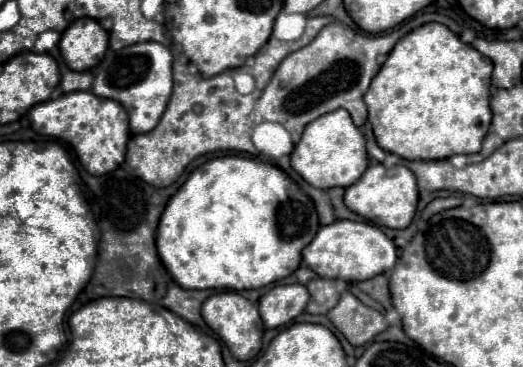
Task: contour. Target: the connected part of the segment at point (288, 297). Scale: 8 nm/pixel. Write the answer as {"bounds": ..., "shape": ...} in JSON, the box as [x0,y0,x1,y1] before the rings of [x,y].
{"bounds":[259,284,309,328],"shape":[[[281,284],[259,298],[259,312],[265,328],[279,328],[297,318],[309,302],[309,292],[301,284]]]}

